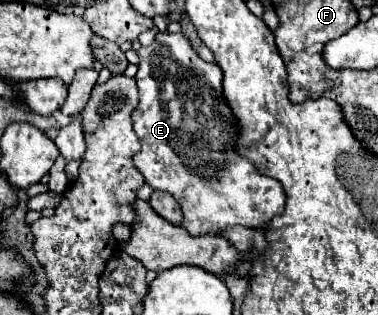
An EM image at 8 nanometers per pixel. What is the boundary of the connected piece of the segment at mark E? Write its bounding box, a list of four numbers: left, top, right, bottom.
[131,33,285,235]

